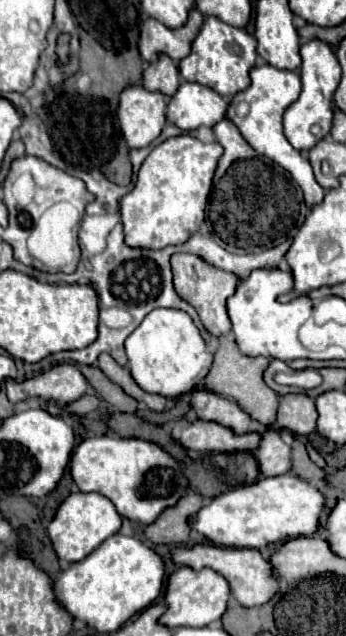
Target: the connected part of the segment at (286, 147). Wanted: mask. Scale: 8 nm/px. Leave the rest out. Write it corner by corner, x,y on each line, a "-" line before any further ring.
259,64
251,70
251,86
243,92
237,92
235,98
229,104
227,110
227,118
239,128
239,132
243,134
243,138
263,156
271,158
273,162
277,162
279,166
283,166
293,180
301,186
303,196
305,196
305,204
307,206
315,206
319,202
323,202
325,190
319,186
319,182
315,180
313,168
307,160
307,156
299,150
295,150
289,140
283,134
283,114
285,110
299,98
301,94
301,78
299,74
291,72
291,70
279,70
271,64

